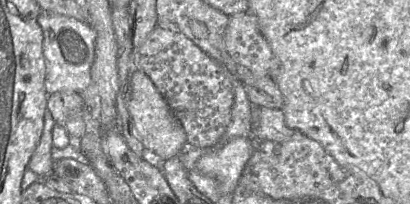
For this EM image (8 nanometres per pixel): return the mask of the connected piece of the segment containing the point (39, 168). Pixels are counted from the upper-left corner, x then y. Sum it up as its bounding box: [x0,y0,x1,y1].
[28,109,56,180]

